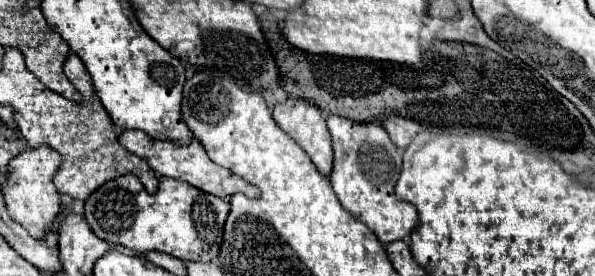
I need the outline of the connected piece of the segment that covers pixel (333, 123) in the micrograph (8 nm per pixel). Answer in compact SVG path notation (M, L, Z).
M329 116L327 128L333 138L333 172L331 186L341 206L361 220L385 246L395 240L405 240L417 224L417 210L413 204L397 200L393 188L401 172L401 152L391 142L387 130L379 122L357 124L341 116Z

